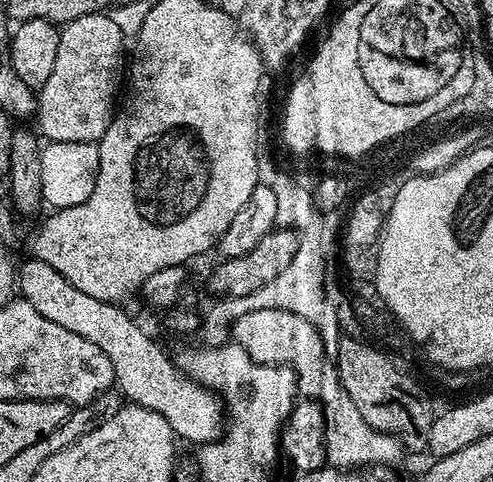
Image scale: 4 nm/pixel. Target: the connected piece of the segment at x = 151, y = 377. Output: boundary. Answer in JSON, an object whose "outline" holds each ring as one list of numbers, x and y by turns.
{"outline":[[31,257,19,267,17,283,20,294,45,319,83,335,95,343,111,360,114,380,122,396,132,404,147,407,167,419,174,434,202,445,220,437,225,425,224,406,219,397,204,385,177,371,158,343,151,339,121,308,110,301,94,299,51,267]]}

